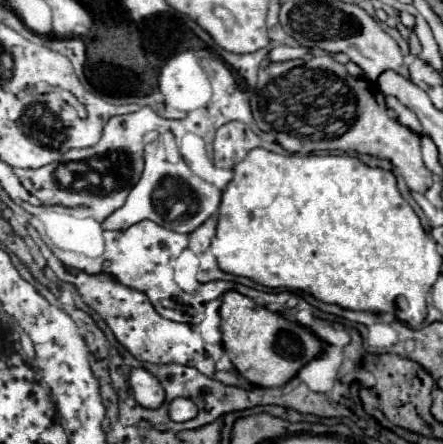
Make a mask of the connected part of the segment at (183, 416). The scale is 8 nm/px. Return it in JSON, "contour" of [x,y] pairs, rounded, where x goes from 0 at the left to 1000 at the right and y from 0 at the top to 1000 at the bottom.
{"contour":[[[404,894],[404,899],[391,899],[391,908],[381,912],[381,939],[391,948],[427,948],[440,935],[445,935],[445,917],[436,917],[431,899]]]}

